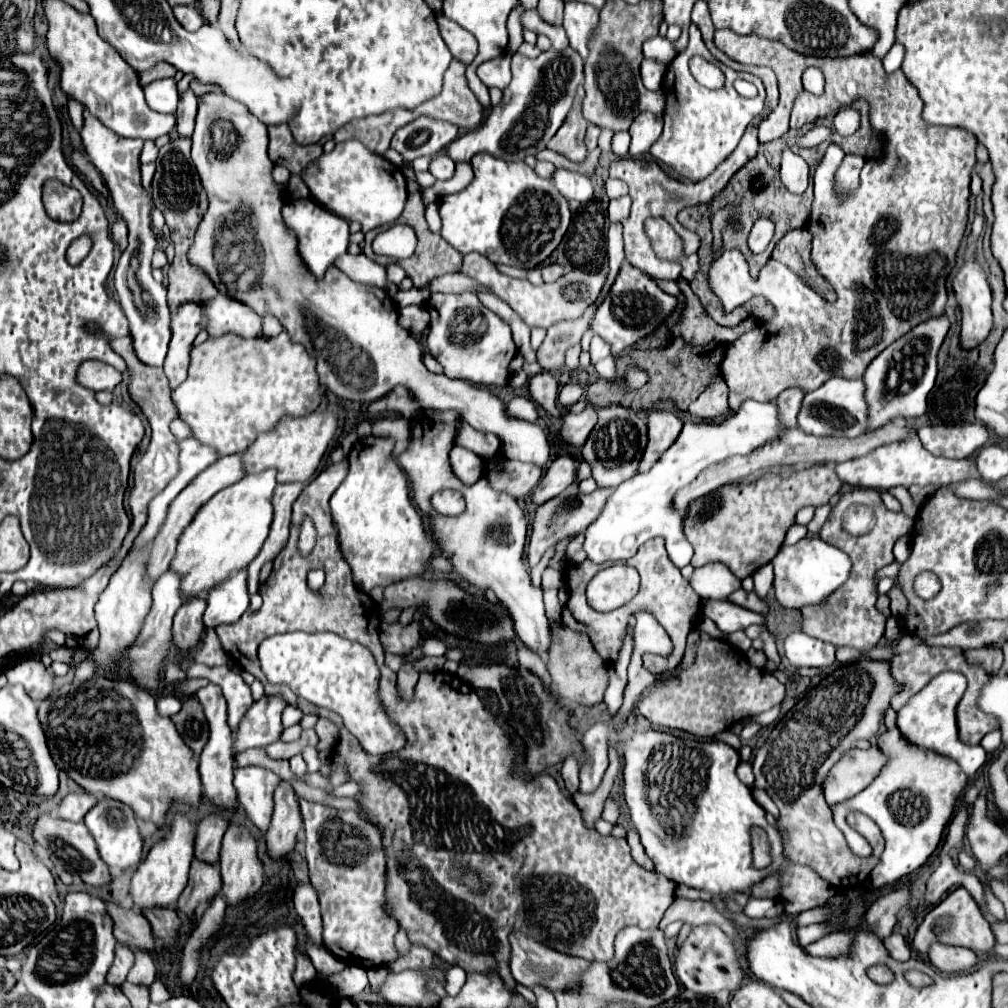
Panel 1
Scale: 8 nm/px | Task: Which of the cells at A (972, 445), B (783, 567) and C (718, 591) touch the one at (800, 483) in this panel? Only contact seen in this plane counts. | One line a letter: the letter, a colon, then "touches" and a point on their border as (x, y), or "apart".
A: apart
B: touches (776, 553)
C: touches (724, 564)

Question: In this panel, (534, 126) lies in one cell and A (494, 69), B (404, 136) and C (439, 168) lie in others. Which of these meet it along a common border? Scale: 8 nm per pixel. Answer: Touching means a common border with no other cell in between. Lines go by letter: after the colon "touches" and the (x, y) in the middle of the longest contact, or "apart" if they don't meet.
A: touches (511, 72)
B: touches (452, 141)
C: touches (449, 157)

